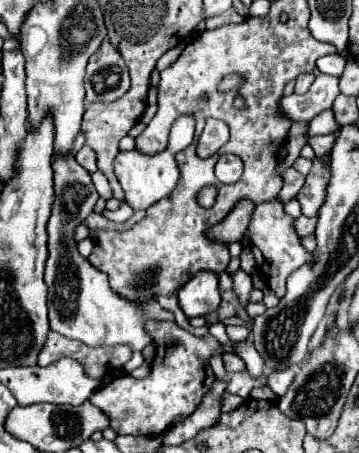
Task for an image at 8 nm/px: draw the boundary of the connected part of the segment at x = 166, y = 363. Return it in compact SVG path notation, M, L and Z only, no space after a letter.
M148 320L144 326L156 344L156 358L150 374L142 380L120 376L90 396L90 402L108 414L110 426L118 434L162 434L176 416L191 415L210 392L210 384L214 384L210 358L224 354L222 344L214 340L214 336L206 334L204 338L198 338L178 328L176 322Z

